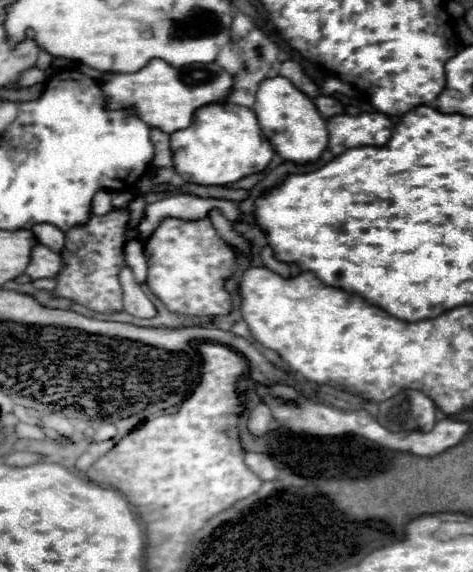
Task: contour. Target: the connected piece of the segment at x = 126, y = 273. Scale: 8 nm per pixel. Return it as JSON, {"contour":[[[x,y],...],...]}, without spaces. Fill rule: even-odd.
{"contour":[[[123,268],[123,272],[119,274],[119,282],[123,286],[123,306],[125,312],[139,316],[139,318],[155,318],[157,316],[157,308],[153,306],[153,302],[145,296],[143,288],[135,282],[133,272],[129,268]]]}

